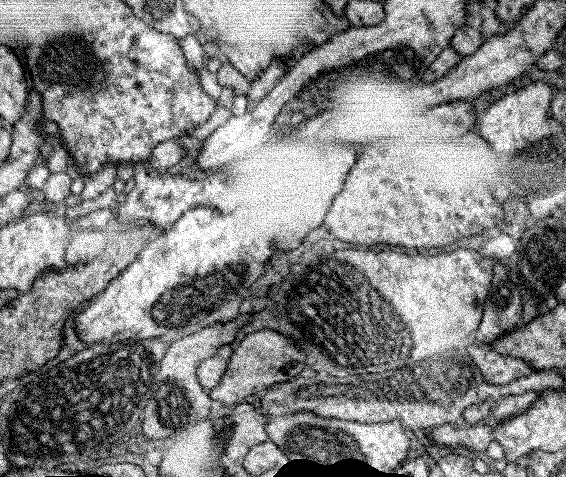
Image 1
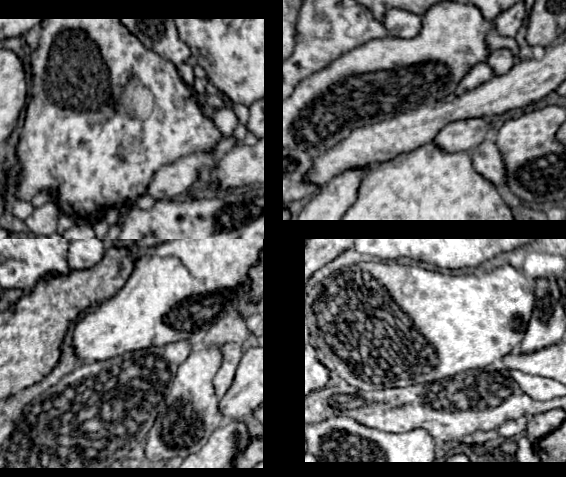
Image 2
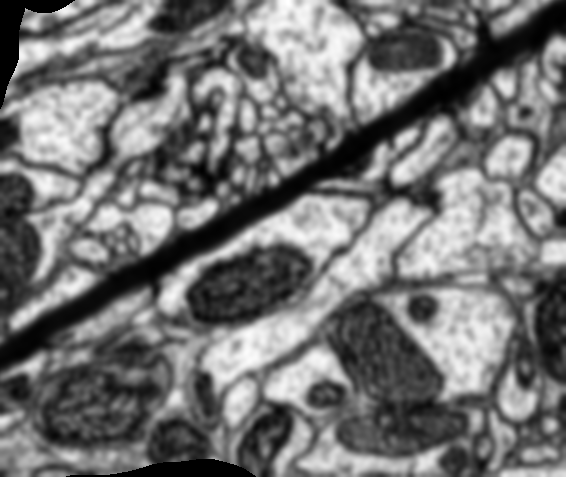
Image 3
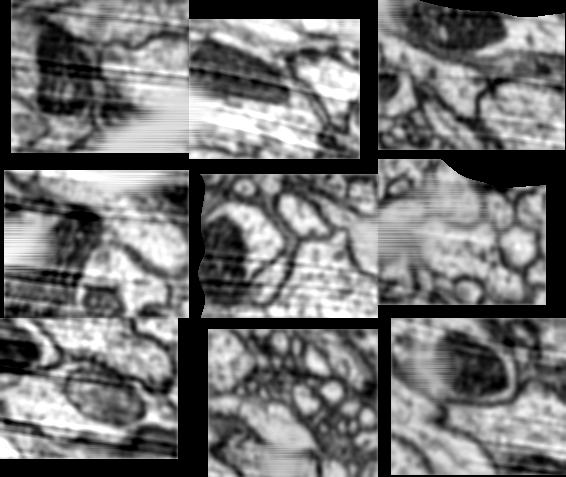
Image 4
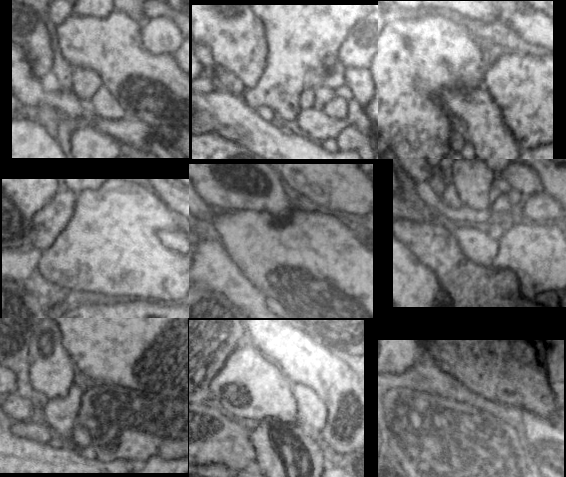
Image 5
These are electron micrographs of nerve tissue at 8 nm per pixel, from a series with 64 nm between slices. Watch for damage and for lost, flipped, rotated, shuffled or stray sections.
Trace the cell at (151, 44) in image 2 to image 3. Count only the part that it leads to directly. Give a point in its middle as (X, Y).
(257, 69)

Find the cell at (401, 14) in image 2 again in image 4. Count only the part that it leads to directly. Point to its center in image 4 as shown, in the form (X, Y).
(519, 246)

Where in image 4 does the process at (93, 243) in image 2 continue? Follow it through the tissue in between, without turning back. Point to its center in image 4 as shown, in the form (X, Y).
(334, 476)

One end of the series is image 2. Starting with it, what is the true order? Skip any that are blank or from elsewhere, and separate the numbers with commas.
2, 1, 5, 3, 4

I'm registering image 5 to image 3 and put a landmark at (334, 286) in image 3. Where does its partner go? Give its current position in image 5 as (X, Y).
(237, 290)

